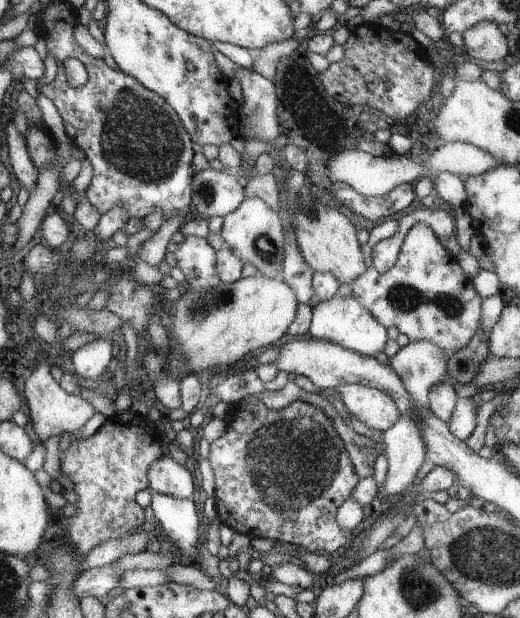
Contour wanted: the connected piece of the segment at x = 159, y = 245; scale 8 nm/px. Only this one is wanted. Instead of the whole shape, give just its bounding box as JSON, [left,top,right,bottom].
[138,213,184,269]

